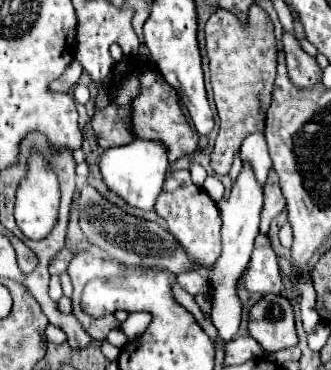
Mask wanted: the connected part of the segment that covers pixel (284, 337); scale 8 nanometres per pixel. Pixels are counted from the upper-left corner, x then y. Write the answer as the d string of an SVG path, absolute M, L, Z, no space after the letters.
M268 294L250 308L248 332L266 352L278 352L298 344L294 308L286 296Z

